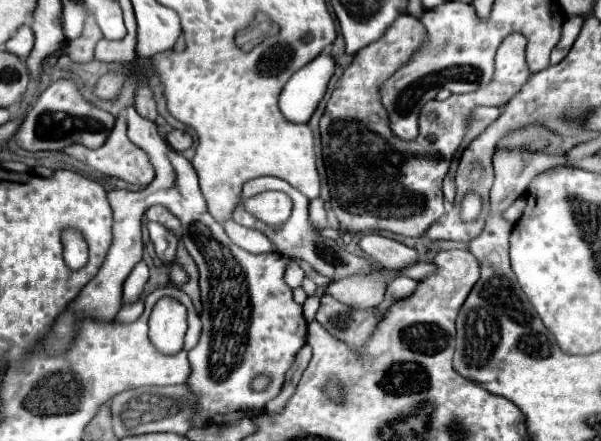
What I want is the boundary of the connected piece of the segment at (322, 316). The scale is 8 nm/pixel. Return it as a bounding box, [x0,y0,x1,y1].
[315,295,391,347]

